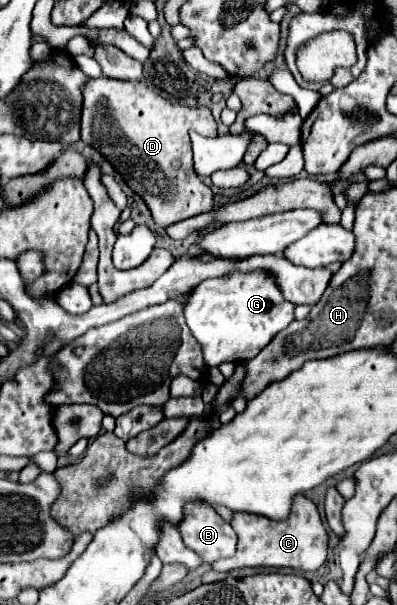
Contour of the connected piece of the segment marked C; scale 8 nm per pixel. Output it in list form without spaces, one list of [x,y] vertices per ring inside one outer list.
[[[295,496],[295,508],[291,508],[291,516],[283,522],[267,520],[265,516],[251,516],[245,512],[235,512],[231,526],[239,536],[237,554],[227,560],[217,560],[211,564],[215,572],[231,572],[235,568],[297,568],[297,570],[317,570],[327,558],[327,532],[321,524],[317,506],[305,496]]]

